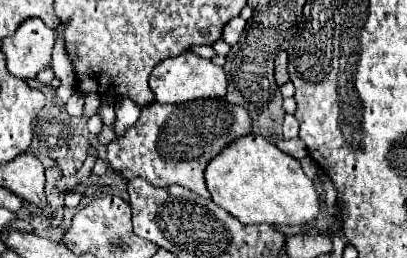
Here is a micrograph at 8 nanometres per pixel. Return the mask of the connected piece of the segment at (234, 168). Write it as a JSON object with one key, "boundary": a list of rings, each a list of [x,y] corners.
{"boundary":[[[242,135],[240,139],[232,141],[216,159],[212,159],[204,171],[208,191],[212,195],[212,201],[226,209],[232,217],[236,217],[244,225],[256,225],[256,223],[270,223],[270,225],[310,225],[318,213],[320,213],[320,201],[314,183],[304,175],[300,163],[282,153],[268,137],[264,135]]]}

